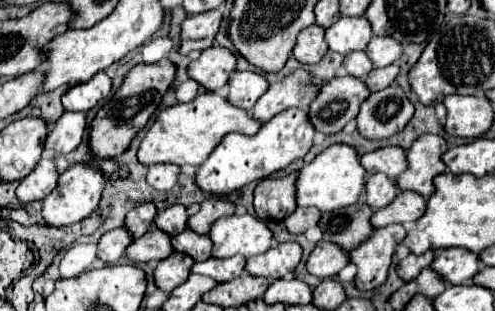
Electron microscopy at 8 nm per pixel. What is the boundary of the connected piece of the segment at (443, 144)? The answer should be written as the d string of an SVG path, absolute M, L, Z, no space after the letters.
M428 133L418 137L408 151L408 169L396 179L398 187L412 189L424 197L430 197L434 193L432 179L446 171L440 155L444 155L448 149L448 141L440 135Z

